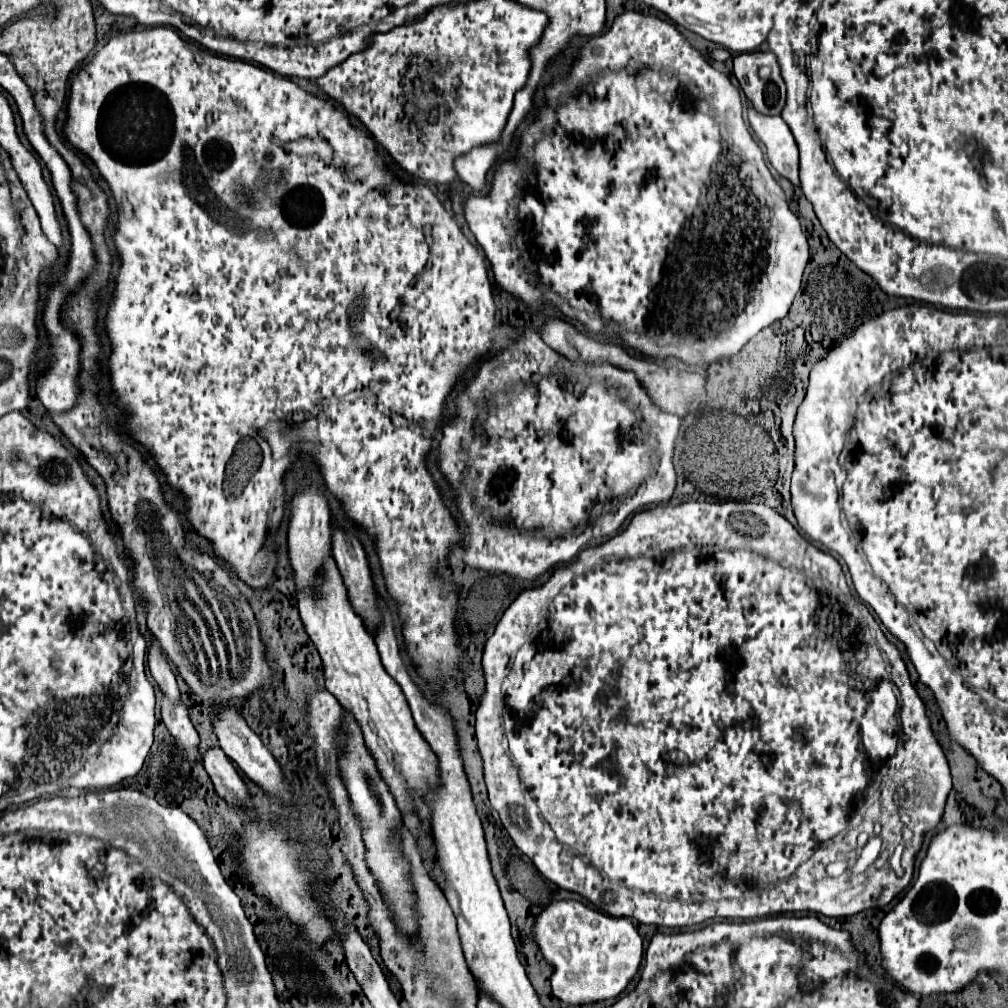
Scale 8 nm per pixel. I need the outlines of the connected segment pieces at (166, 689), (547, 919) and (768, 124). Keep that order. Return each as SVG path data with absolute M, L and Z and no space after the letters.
M155 642L151 648L149 648L149 670L151 670L151 676L153 680L157 682L163 698L167 698L171 704L177 704L181 698L179 698L179 688L177 688L177 680L175 680L175 674L173 670L169 668L169 664L163 660L161 656L161 646L159 642Z
M553 900L533 922L533 942L541 950L545 962L553 966L553 994L567 1004L587 1004L619 996L635 976L643 940L627 918L611 920L577 900Z
M749 106L749 124L757 134L757 138L765 144L767 158L773 164L773 168L797 186L799 184L797 144L783 118L765 116L757 112L753 106Z

